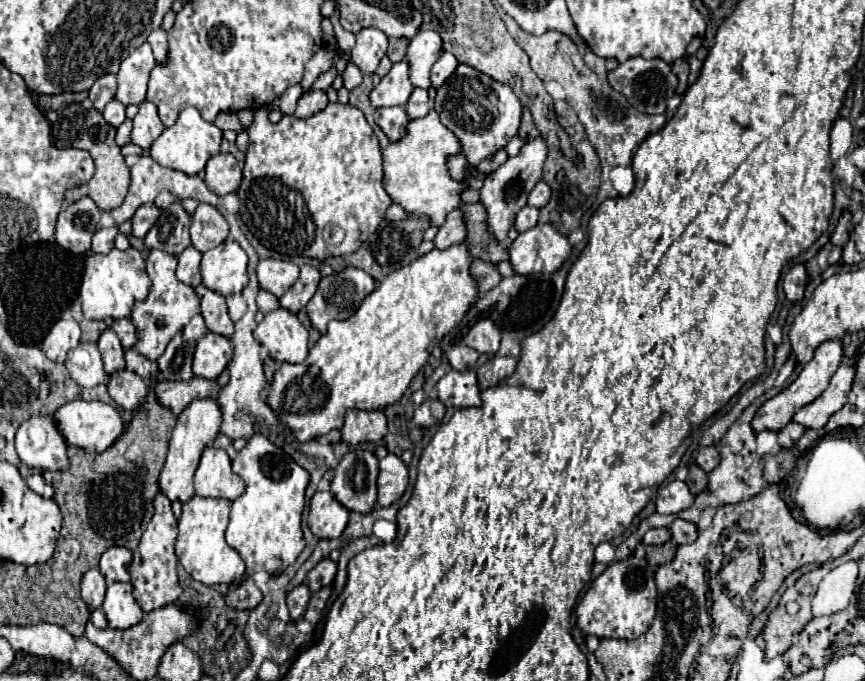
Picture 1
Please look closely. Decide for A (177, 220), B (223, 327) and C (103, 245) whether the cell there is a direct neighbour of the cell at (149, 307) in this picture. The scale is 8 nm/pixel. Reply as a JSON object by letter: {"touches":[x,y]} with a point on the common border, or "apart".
{"A":{"touches":[164,251]},"B":{"touches":[199,299]},"C":"apart"}

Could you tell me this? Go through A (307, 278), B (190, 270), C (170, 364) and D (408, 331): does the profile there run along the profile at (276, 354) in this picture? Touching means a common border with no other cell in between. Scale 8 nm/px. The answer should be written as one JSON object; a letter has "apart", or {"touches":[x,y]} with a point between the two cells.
{"A":{"touches":[287,310]},"B":"apart","C":"apart","D":{"touches":[296,363]}}

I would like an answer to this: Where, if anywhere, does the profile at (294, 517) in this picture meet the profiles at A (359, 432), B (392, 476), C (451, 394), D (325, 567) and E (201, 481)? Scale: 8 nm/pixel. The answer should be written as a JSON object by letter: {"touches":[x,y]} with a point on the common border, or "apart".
{"A":"apart","B":"apart","C":"apart","D":"apart","E":{"touches":[240,478]}}

